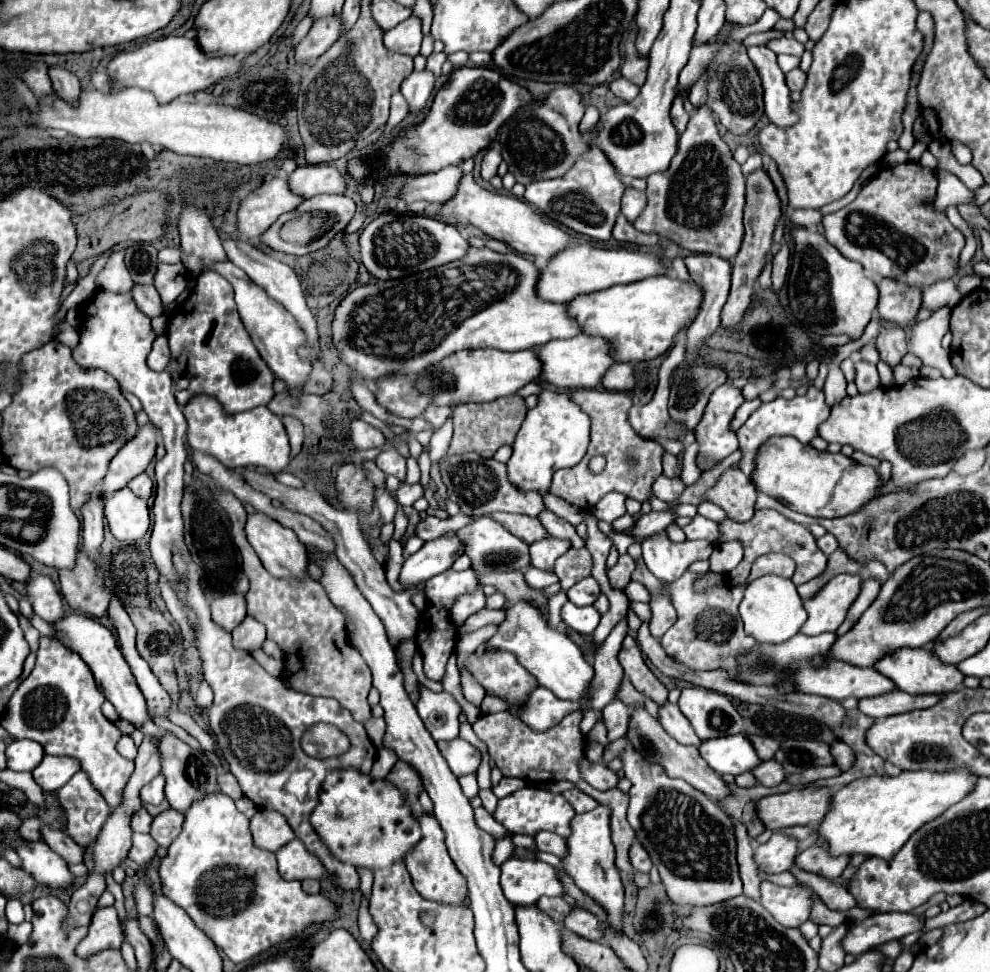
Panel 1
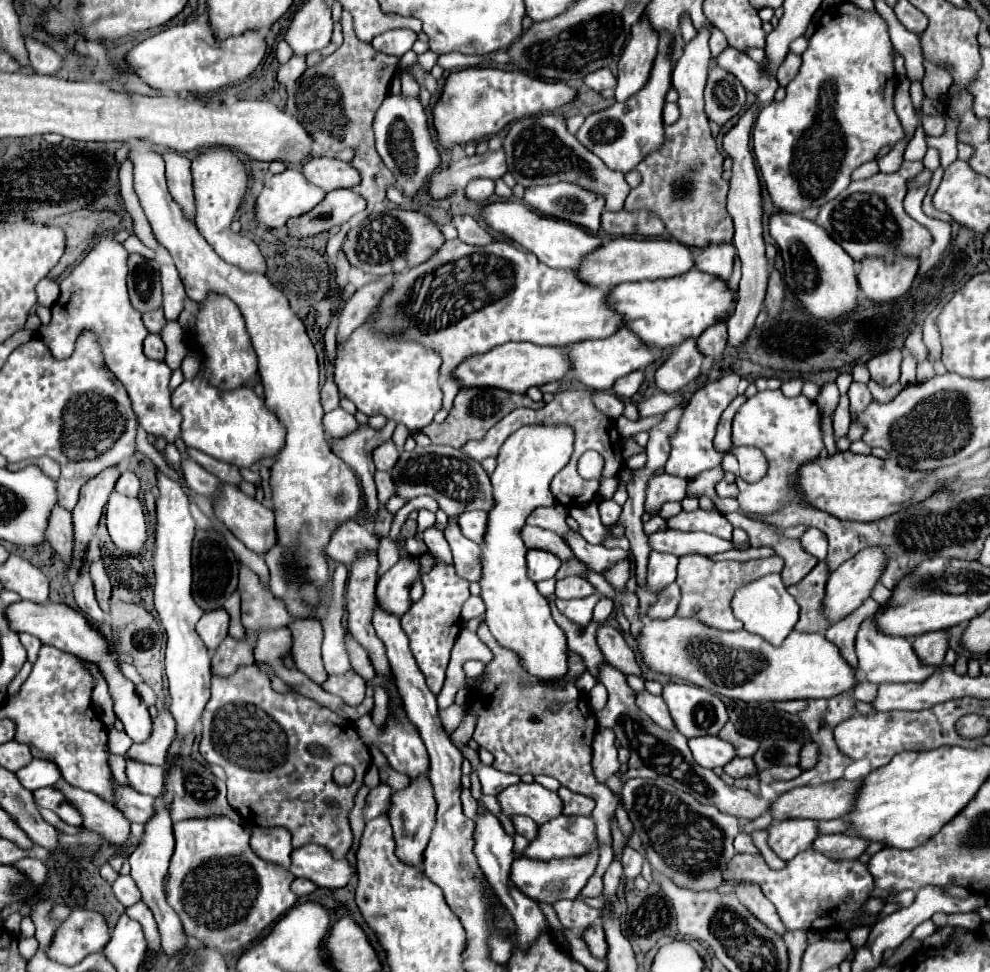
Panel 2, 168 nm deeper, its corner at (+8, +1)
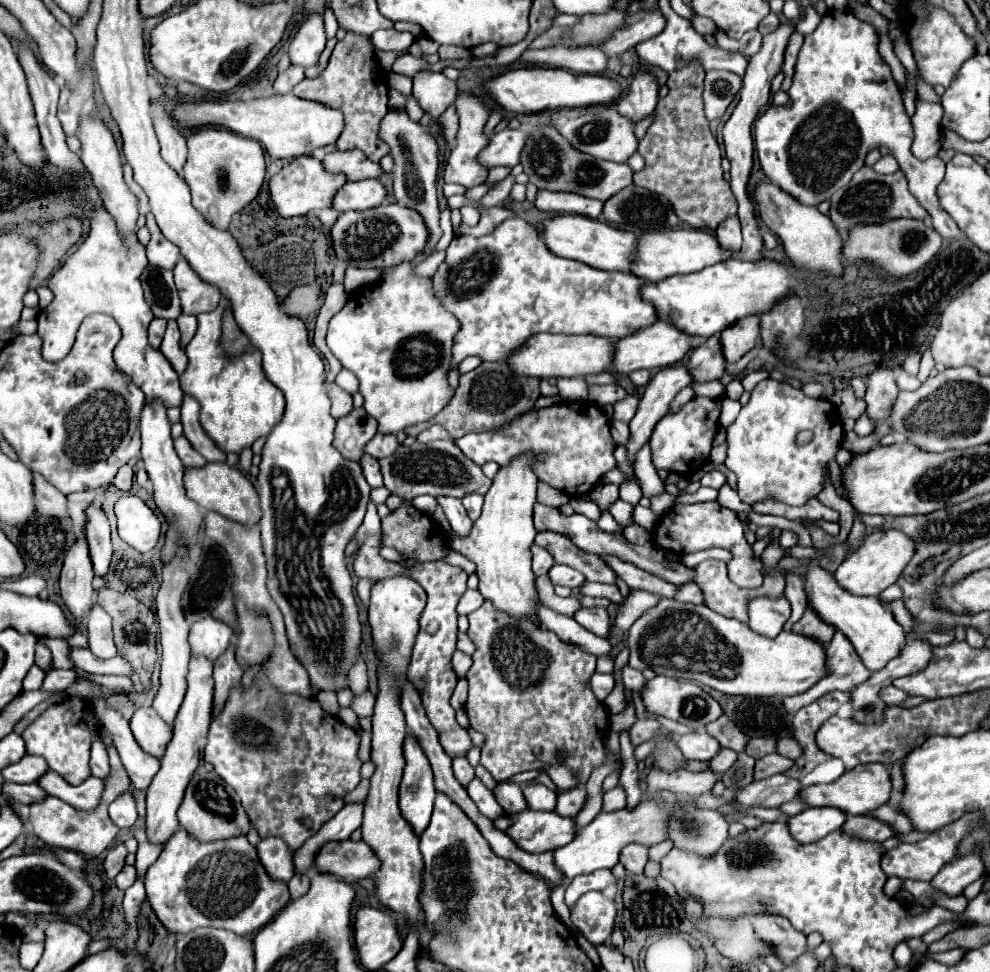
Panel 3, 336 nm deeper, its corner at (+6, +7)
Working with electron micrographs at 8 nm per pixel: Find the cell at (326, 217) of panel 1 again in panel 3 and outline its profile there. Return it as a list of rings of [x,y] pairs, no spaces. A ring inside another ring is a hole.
[[[378,179],[366,181],[348,181],[338,193],[332,203],[336,211],[364,211],[378,207],[386,197],[386,187]]]

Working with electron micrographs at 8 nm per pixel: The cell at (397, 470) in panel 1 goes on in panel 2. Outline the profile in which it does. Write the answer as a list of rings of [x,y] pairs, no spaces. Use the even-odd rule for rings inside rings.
[[[392,441],[382,443],[376,451],[374,451],[374,465],[378,471],[390,471],[390,465],[396,465],[398,461],[398,451],[394,447]]]

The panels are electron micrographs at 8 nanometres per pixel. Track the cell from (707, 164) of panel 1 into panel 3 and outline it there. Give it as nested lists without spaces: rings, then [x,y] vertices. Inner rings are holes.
[[[692,63],[688,71],[674,71],[668,77],[668,95],[662,97],[654,111],[654,121],[638,145],[638,153],[646,165],[634,173],[638,187],[656,191],[670,199],[676,215],[694,229],[714,231],[728,215],[738,209],[730,183],[722,177],[720,147],[710,133],[702,105],[704,71]]]

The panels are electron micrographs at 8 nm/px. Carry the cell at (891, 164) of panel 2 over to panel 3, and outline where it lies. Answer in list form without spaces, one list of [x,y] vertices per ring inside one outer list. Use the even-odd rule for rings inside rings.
[[[880,157],[872,169],[876,173],[892,173],[892,171],[898,169],[898,163],[896,163],[894,157]]]

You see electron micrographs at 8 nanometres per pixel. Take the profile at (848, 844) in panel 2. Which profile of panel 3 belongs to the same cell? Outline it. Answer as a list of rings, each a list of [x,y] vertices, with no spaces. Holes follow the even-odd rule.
[[[848,815],[846,823],[842,825],[842,831],[846,831],[848,835],[856,835],[860,839],[868,839],[868,841],[886,841],[890,837],[896,835],[896,829],[890,827],[888,823],[872,817],[872,815]]]

